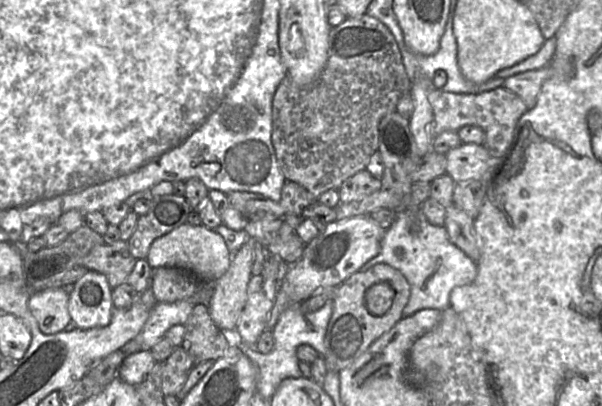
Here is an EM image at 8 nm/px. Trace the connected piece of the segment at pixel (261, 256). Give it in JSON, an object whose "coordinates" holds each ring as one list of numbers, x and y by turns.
{"coordinates":[[284,219,248,220,245,231,251,239,255,239,252,275,259,275,268,255,292,264,302,256,305,243,292,229,284,223]]}

